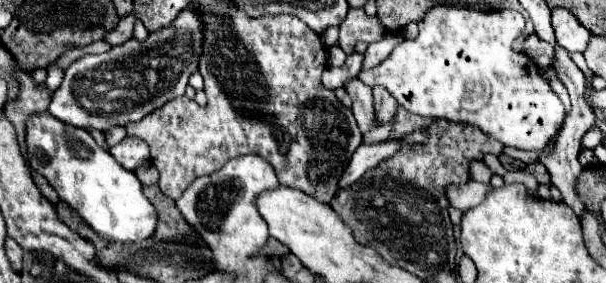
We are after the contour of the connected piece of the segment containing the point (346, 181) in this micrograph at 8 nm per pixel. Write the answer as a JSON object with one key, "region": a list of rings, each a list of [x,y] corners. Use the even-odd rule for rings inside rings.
{"region":[[[381,141],[381,143],[375,143],[375,145],[361,145],[351,163],[347,165],[345,173],[341,175],[341,181],[339,181],[339,189],[345,189],[349,185],[353,185],[365,171],[373,169],[381,159],[393,155],[397,151],[397,145],[399,141]]]}

